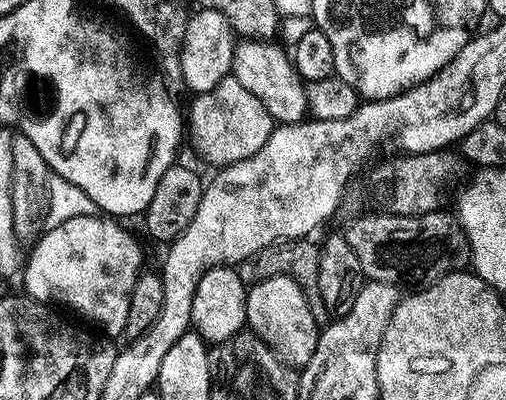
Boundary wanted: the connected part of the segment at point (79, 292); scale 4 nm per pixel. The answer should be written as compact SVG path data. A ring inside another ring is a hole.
M104 215L95 217L79 217L66 219L66 223L51 226L40 236L40 240L31 246L26 264L22 269L24 277L23 292L33 301L48 303L61 301L72 309L77 309L84 317L97 321L103 332L108 335L123 334L126 327L126 315L130 315L130 299L136 287L136 282L142 276L140 268L144 265L144 253L140 245L123 229L121 222L109 219Z

